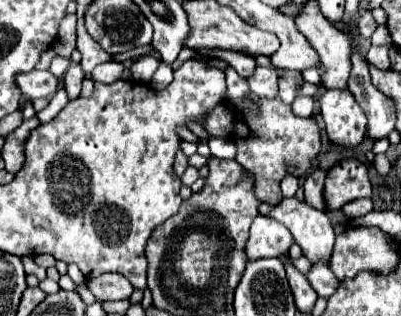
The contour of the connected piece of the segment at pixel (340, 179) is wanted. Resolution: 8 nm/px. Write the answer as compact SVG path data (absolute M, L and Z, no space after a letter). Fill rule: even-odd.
M357 159L337 163L327 173L325 181L327 207L331 211L341 209L345 203L359 197L371 197L371 181L367 177L367 167Z

